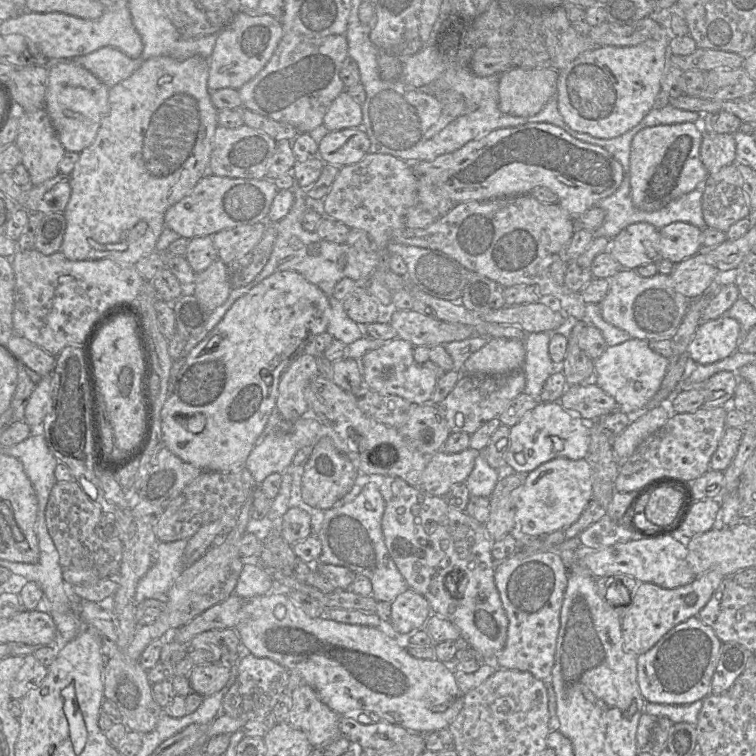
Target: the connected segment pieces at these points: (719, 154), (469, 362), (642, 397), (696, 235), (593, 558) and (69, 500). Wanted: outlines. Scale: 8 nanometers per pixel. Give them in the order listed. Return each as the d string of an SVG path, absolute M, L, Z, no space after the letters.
M703 132L700 158L708 174L718 172L723 166L736 163L734 135Z
M490 338L486 345L465 361L461 375L511 372L523 368L525 357L524 340Z
M629 340L609 346L594 360L594 381L608 395L613 397L618 408L624 411L637 411L644 407L658 391L666 374L669 359L656 353L646 340Z
M672 222L659 229L659 250L662 258L677 264L702 250L702 229Z
M634 536L627 542L616 543L596 550L580 548L580 551L576 553L576 561L580 566L587 568L596 578L625 574L633 577L639 583L653 583L668 589L684 586L696 577L688 562L687 547L672 536L657 539Z
M75 481L56 482L46 507L46 523L50 536L59 554L59 562L62 568L90 570L101 579L116 578L120 570L123 555L123 543L119 538L108 541L102 540L95 533L95 527L103 512L83 491Z

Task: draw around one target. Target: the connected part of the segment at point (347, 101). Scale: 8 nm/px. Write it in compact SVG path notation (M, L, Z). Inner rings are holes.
M345 89L332 102L323 120L329 131L362 126L362 105Z

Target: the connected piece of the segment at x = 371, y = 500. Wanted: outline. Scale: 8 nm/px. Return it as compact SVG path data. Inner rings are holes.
M369 481L352 502L336 504L326 510L321 529L317 533L322 543L318 561L347 567L355 574L363 574L372 583L374 599L392 603L409 587L385 545L381 526L384 510L385 502L379 491L378 481Z

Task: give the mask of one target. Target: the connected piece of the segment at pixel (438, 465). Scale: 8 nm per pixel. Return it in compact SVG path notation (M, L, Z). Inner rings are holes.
M470 447L458 453L447 453L441 449L429 456L419 482L419 488L430 495L443 497L453 486L467 480L474 469L478 452L481 451L473 450Z

